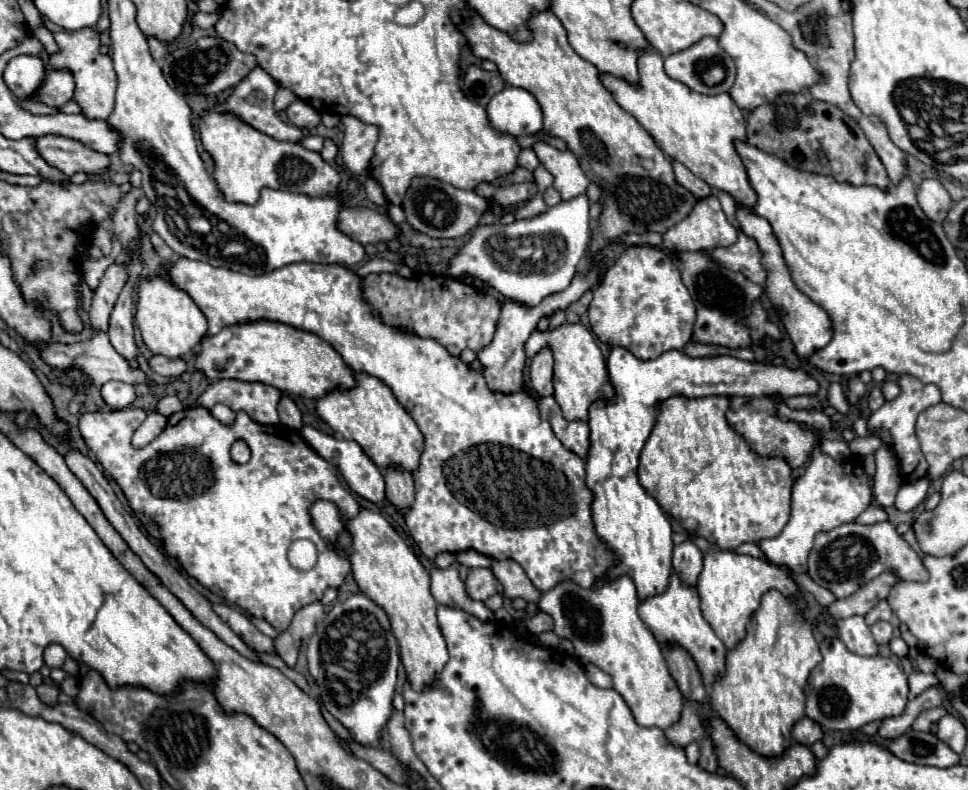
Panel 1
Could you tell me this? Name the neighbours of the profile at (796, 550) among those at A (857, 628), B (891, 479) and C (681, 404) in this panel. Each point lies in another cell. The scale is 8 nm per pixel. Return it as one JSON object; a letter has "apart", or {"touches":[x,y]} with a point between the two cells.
{"A":"apart","B":{"touches":[873,494]},"C":{"touches":[786,521]}}

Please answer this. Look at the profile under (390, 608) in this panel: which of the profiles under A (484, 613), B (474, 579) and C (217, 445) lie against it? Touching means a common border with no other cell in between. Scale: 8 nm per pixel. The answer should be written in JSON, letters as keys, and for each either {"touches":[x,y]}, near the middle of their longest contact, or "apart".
{"A":{"touches":[430,589]},"B":"apart","C":{"touches":[339,511]}}

